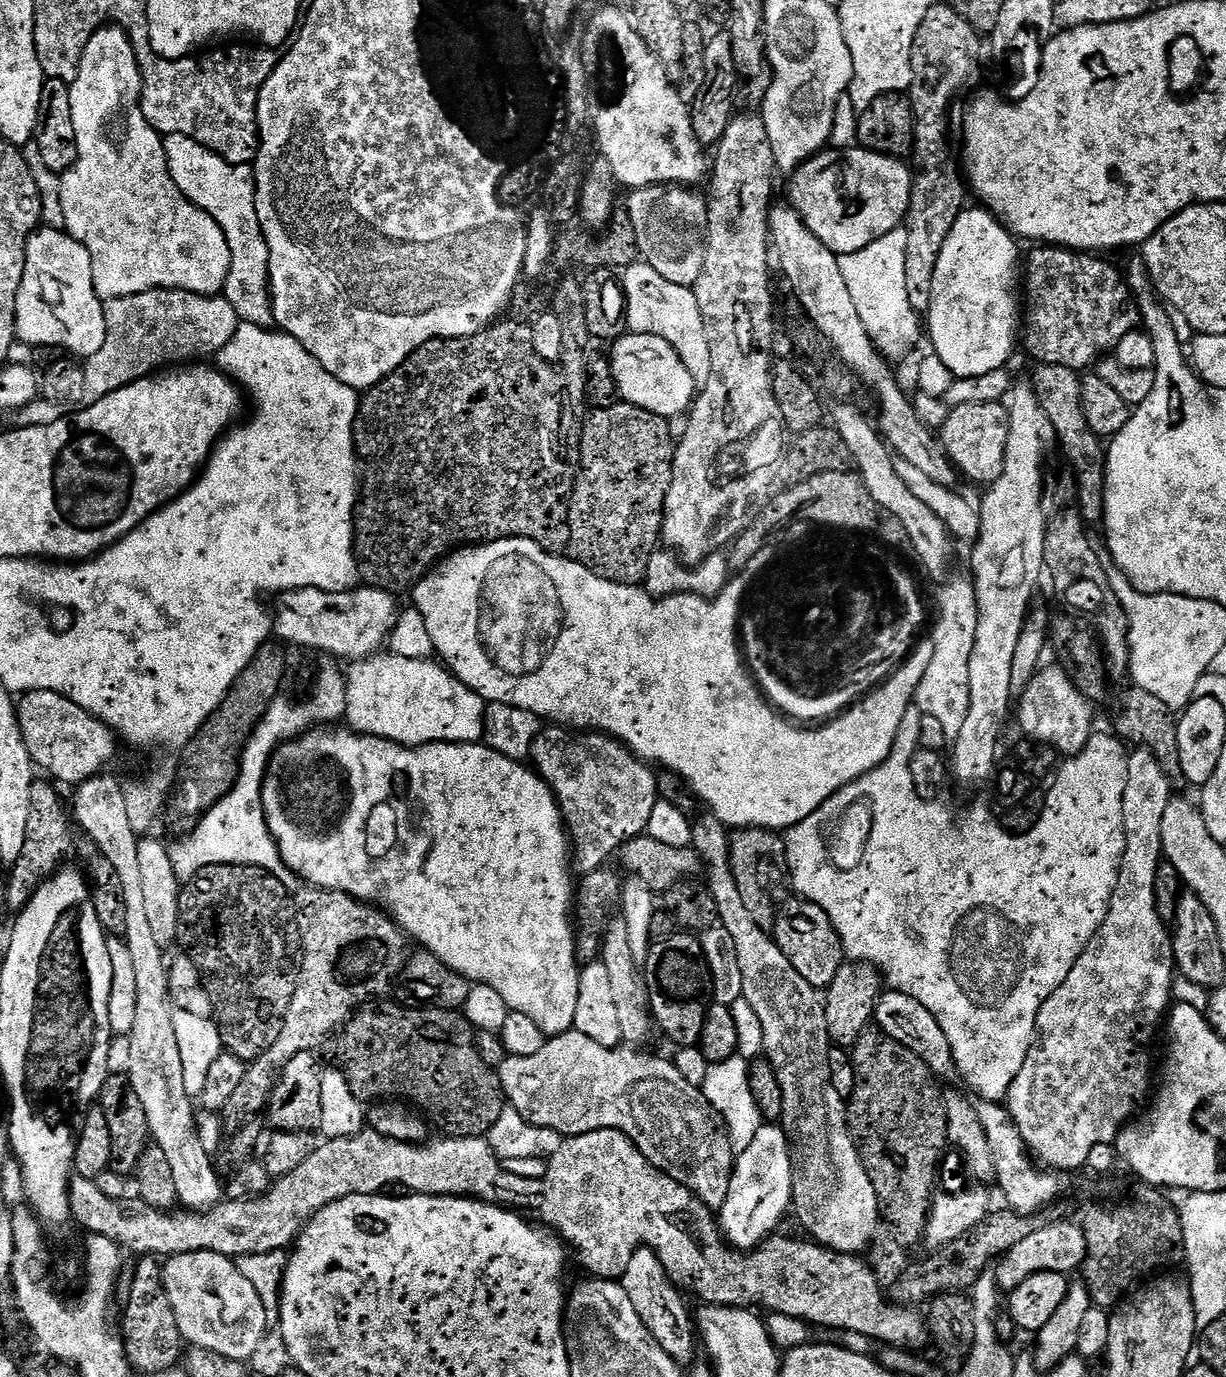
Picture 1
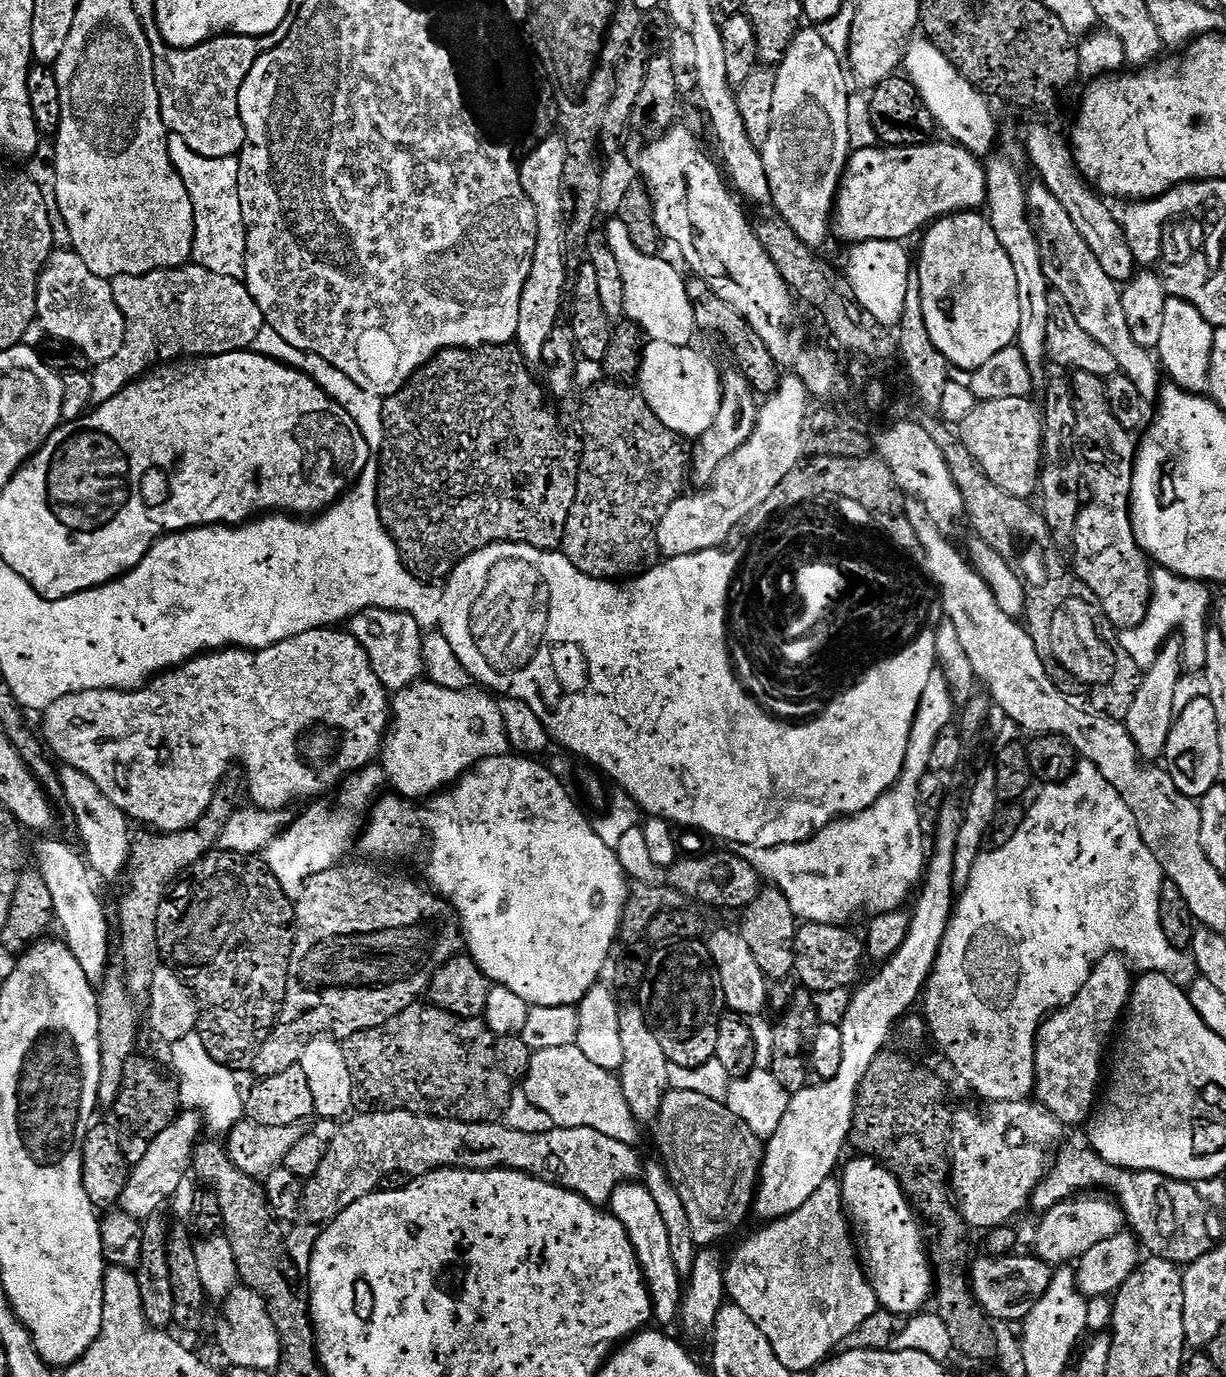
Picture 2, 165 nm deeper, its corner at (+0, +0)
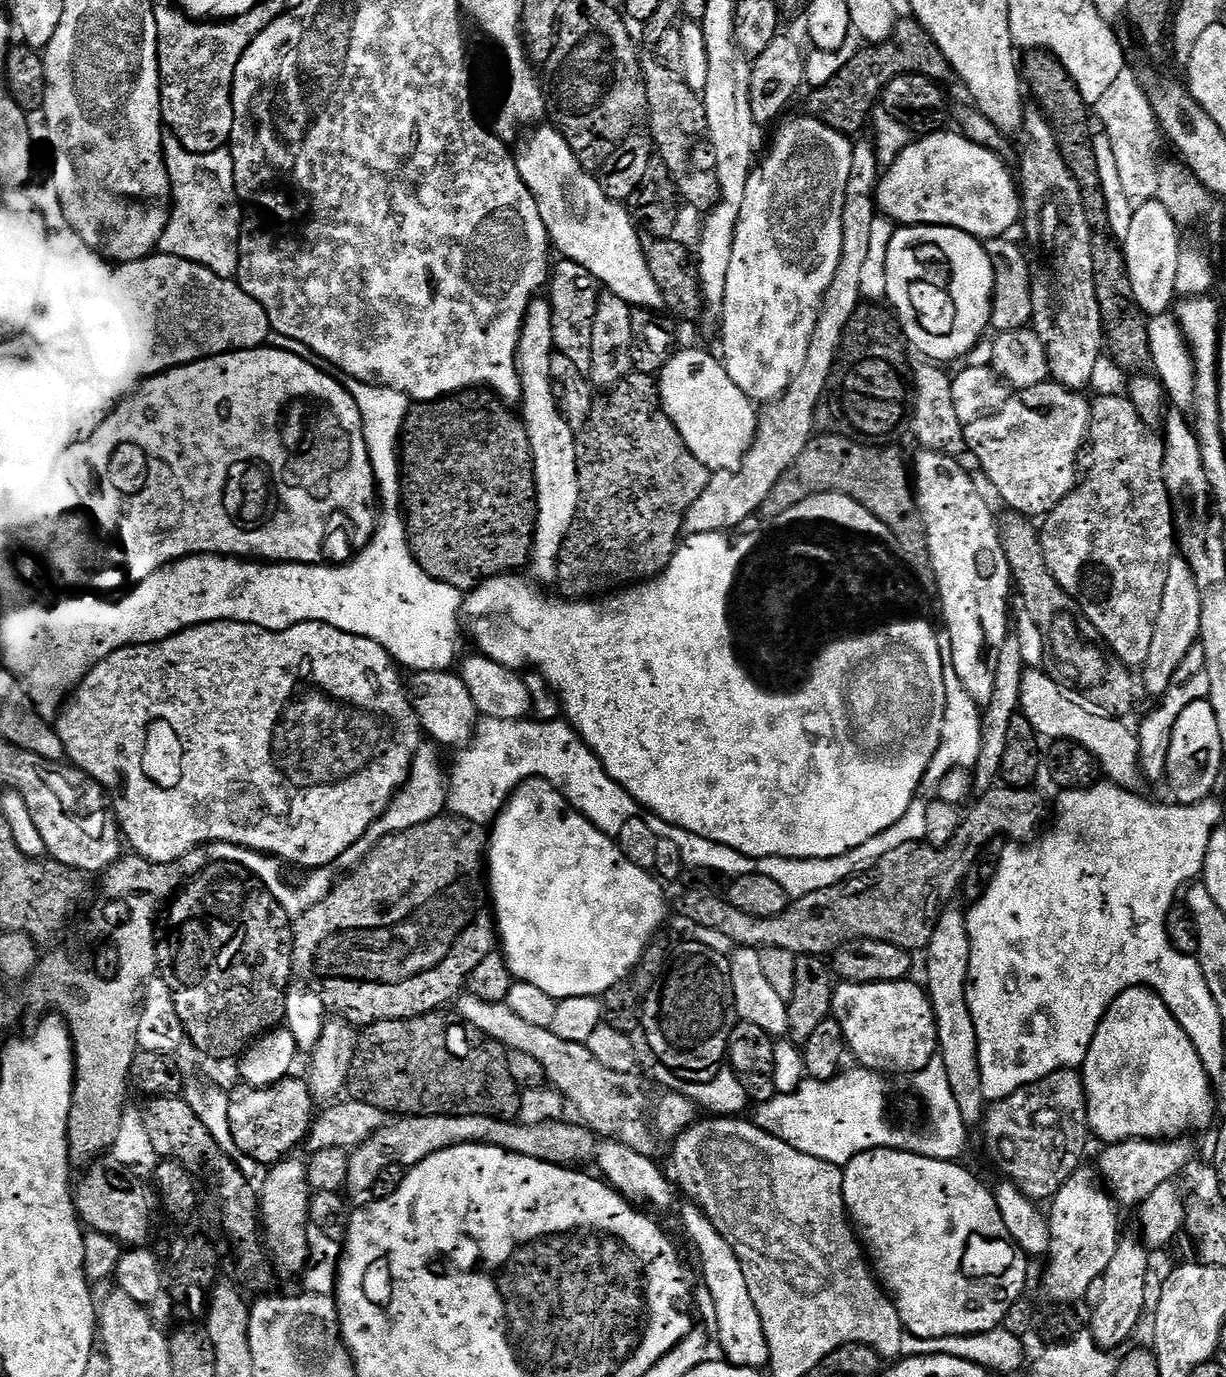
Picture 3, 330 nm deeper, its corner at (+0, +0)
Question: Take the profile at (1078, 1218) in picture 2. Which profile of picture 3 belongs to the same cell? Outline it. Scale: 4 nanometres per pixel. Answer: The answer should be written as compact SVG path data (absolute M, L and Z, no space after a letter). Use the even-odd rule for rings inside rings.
M1186 1138L1171 1140L1122 1140L1109 1144L1100 1156L1100 1172L1107 1191L1121 1207L1139 1207L1158 1186L1177 1179L1190 1161L1195 1159L1194 1146ZM1177 1176L1177 1178L1176 1178ZM1108 1183L1108 1184L1107 1184Z

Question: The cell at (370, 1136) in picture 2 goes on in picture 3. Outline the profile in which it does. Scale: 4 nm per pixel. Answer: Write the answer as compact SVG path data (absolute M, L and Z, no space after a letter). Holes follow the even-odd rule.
M409 1116L387 1123L364 1144L351 1149L347 1191L356 1196L368 1196L380 1172L390 1166L410 1169L421 1164L430 1154L438 1154L450 1146L489 1144L526 1158L544 1160L547 1164L584 1166L596 1155L598 1137L583 1123L546 1122L522 1124L516 1120L499 1120L489 1116Z

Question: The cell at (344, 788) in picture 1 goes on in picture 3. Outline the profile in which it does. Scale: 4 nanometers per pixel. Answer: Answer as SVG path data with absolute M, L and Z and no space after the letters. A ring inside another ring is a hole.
M528 780L521 784L512 793L503 812L491 825L486 853L486 876L490 881L490 899L498 929L498 944L503 951L505 962L508 963L508 969L512 971L516 980L530 982L530 986L538 986L538 990L550 994L558 1002L566 998L582 998L583 996L603 997L604 992L610 990L611 987L627 981L630 973L642 958L644 949L660 932L658 930L668 916L668 900L664 897L665 885L651 871L645 871L640 866L636 866L634 862L630 862L613 837L596 828L591 821L564 799L563 794L553 784L545 780Z

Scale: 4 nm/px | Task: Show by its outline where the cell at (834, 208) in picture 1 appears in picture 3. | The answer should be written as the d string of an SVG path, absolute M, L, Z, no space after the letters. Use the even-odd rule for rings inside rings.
M948 131L921 135L913 139L906 150L902 150L902 154L898 154L898 162L886 169L880 177L880 185L876 187L877 209L900 226L937 224L943 228L962 230L981 242L1007 237L1008 231L1019 222L1022 213L1022 192L1013 169L1011 172L1004 165L1005 157L1001 153L978 146L959 131Z

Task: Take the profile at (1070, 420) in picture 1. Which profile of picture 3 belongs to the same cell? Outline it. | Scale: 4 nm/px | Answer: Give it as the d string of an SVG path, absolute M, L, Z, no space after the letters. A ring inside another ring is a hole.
M1120 394L1120 396L1100 396L1097 400L1091 401L1092 406L1092 426L1090 429L1090 448L1092 444L1092 469L1088 472L1088 481L1081 483L1074 491L1064 499L1053 512L1049 512L1047 516L1043 517L1042 527L1039 529L1040 541L1042 542L1042 550L1046 554L1046 566L1050 566L1050 574L1054 574L1054 578L1058 582L1058 586L1062 586L1062 590L1066 590L1066 594L1070 594L1075 600L1080 601L1080 609L1084 611L1084 616L1094 626L1094 630L1098 630L1100 639L1104 641L1109 652L1112 653L1116 659L1121 660L1124 665L1130 670L1143 669L1146 662L1146 654L1150 654L1150 642L1154 639L1154 626L1158 622L1158 610L1162 610L1162 594L1166 591L1166 574L1168 573L1168 567L1172 561L1172 557L1177 555L1178 552L1178 537L1176 534L1176 526L1172 519L1172 499L1168 497L1168 491L1166 490L1166 482L1164 481L1164 441L1150 426L1146 426L1146 422L1142 422L1142 418L1138 418L1138 410L1134 410L1134 406L1128 400L1127 395ZM1120 462L1120 490L1116 490L1116 464Z

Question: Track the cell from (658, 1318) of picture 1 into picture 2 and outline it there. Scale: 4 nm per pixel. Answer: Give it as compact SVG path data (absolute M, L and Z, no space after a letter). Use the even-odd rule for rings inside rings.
M629 1182L618 1186L610 1201L611 1215L622 1222L626 1234L636 1251L640 1268L644 1271L644 1283L652 1295L652 1315L664 1324L676 1324L682 1303L682 1273L674 1266L674 1257L670 1254L670 1238L666 1234L666 1222L662 1222L662 1213L654 1198L650 1198L650 1190L643 1183Z

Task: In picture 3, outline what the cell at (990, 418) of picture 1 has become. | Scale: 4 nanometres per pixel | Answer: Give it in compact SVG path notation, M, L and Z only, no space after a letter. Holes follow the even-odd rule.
M1045 382L1038 386L1019 389L1015 394L1009 395L1008 400L1002 407L964 426L964 437L968 443L968 451L976 455L980 463L980 471L987 474L990 480L994 482L994 485L998 486L999 493L1002 494L1002 498L1005 500L1007 507L1011 509L1013 513L1029 518L1043 518L1047 516L1049 512L1053 512L1077 487L1076 459L1080 456L1080 447L1082 447L1083 444L1085 447L1086 441L1089 439L1092 426L1092 406L1089 397L1086 397L1087 395L1085 395L1084 392L1075 392L1055 382Z

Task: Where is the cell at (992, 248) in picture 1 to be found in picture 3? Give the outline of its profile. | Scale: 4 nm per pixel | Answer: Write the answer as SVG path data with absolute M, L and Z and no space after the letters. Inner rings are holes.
M914 224L897 227L894 238L890 238L890 246L886 250L886 300L900 322L905 341L929 361L960 360L963 356L965 359L981 343L980 335L989 331L992 323L995 281L987 247L962 230L937 224Z

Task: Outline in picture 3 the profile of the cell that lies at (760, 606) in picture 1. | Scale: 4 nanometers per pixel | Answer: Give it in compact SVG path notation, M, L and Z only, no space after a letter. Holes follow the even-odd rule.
M823 492L817 496L806 498L806 502L798 502L794 514L779 516L760 527L764 528L758 529L757 532L748 532L745 536L738 537L737 540L727 540L729 537L723 532L688 536L677 547L674 558L668 563L667 570L660 573L657 579L641 583L639 586L629 587L627 590L617 591L615 594L601 599L599 601L599 603L601 602L600 608L596 602L589 602L584 598L543 600L539 592L541 589L531 579L525 578L523 580L520 574L505 574L491 576L490 579L482 581L479 586L467 593L462 604L462 616L466 621L466 632L472 635L473 642L480 647L477 648L479 655L489 656L494 662L513 670L533 668L537 673L544 676L552 692L559 697L563 715L568 723L576 729L577 734L582 737L585 744L596 753L596 757L604 764L610 778L614 782L620 783L633 796L641 809L649 808L647 811L651 815L662 818L667 824L672 824L682 830L690 830L690 834L698 834L710 842L730 846L730 850L738 850L742 854L752 857L755 861L762 858L774 858L775 856L787 860L838 858L842 854L862 846L862 842L870 842L870 838L890 830L890 826L894 826L910 810L911 803L921 791L921 784L931 759L934 758L935 751L938 750L939 740L942 738L943 719L948 716L948 711L946 710L946 682L944 681L945 660L942 658L938 646L937 629L932 629L932 616L928 613L930 596L924 591L924 587L921 586L916 575L912 573L911 564L900 553L896 535L874 513L866 510L866 506L862 506L845 492ZM792 616L796 616L796 620L816 620L816 624L808 624L808 632L812 632L812 636L816 636L816 640L808 640L808 644L816 644L816 656L804 656L804 652L800 652L800 648L796 648L796 644L800 644L800 640L792 640L792 624L788 624L788 620L792 620ZM820 636L824 636L824 640L820 640ZM820 644L824 644L824 648L820 648ZM696 732L702 739L708 740L708 744L704 740L700 740L696 744Z

